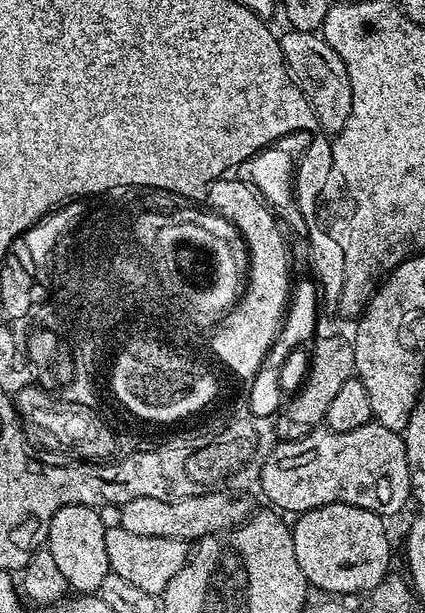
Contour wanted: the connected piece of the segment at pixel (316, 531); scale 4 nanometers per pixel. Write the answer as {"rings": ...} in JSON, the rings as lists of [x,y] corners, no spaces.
{"rings":[[[330,504],[314,508],[302,513],[294,521],[293,550],[297,550],[297,566],[301,566],[301,574],[305,574],[308,585],[321,591],[368,594],[388,575],[391,567],[391,540],[387,537],[384,517],[348,504]]]}

